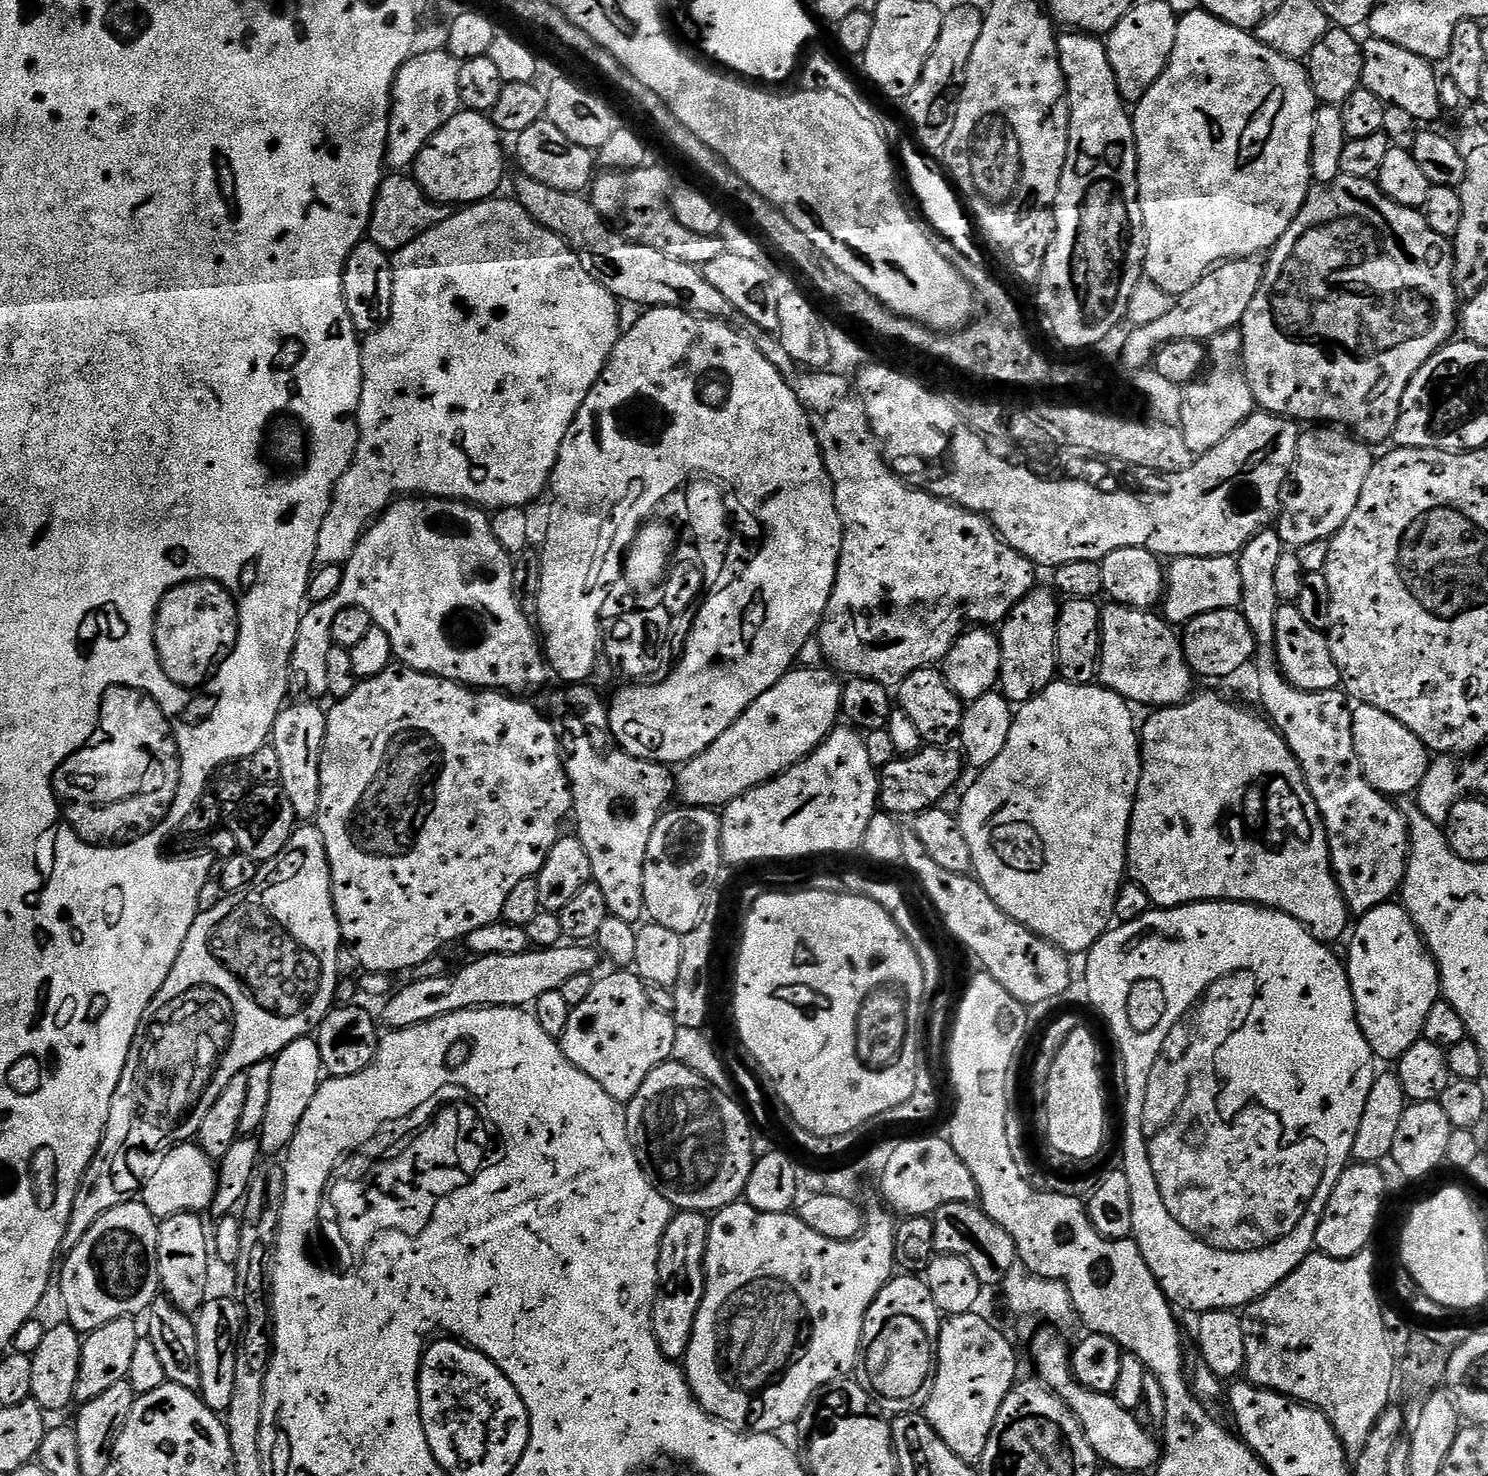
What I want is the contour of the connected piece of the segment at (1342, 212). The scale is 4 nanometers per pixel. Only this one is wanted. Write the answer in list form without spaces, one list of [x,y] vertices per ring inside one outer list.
[[[1341,174],[1334,183],[1317,187],[1309,195],[1286,234],[1282,234],[1276,247],[1271,249],[1268,258],[1262,286],[1258,286],[1257,294],[1238,327],[1244,377],[1248,379],[1255,407],[1272,416],[1284,416],[1287,420],[1316,420],[1312,422],[1320,426],[1339,426],[1369,446],[1384,444],[1387,440],[1389,443],[1396,435],[1396,423],[1400,417],[1406,386],[1410,386],[1414,374],[1422,370],[1424,363],[1458,332],[1458,313],[1462,304],[1456,287],[1456,254],[1453,241],[1442,234],[1434,234],[1423,211],[1407,208],[1391,200],[1375,179],[1363,180]]]

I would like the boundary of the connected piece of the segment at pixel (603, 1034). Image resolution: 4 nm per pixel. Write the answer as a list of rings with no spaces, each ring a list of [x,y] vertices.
[[[612,970],[609,976],[596,980],[582,1006],[572,1009],[566,1034],[558,1043],[570,1063],[590,1074],[610,1098],[627,1105],[642,1090],[645,1078],[659,1064],[672,1060],[676,1030],[671,1015],[650,1002],[648,988],[635,971]]]

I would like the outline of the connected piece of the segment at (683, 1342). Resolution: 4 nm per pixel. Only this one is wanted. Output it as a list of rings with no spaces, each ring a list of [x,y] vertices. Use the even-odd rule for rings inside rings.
[[[677,1211],[666,1226],[666,1234],[662,1238],[658,1262],[660,1291],[656,1308],[652,1311],[652,1325],[657,1348],[662,1350],[665,1358],[673,1362],[683,1361],[704,1297],[704,1259],[708,1249],[709,1223],[705,1213]]]

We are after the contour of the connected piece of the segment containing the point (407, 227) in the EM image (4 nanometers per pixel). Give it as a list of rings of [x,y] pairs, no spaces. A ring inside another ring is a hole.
[[[388,174],[378,186],[366,236],[374,246],[380,247],[386,253],[395,254],[410,246],[414,238],[426,234],[426,230],[446,222],[446,218],[450,218],[452,213],[453,209],[449,205],[429,200],[415,175]]]

